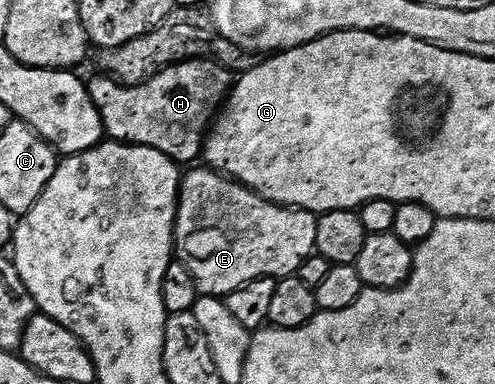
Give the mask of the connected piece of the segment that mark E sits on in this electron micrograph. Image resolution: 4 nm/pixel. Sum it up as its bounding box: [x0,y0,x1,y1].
[174,166,315,298]

